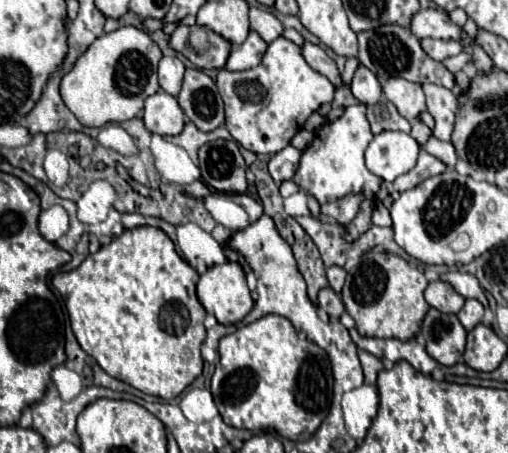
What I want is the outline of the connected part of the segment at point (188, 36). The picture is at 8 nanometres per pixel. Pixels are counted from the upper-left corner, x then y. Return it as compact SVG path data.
M179 25L171 33L171 43L175 51L183 53L199 69L221 69L227 63L231 43L217 35L215 31L201 25Z

